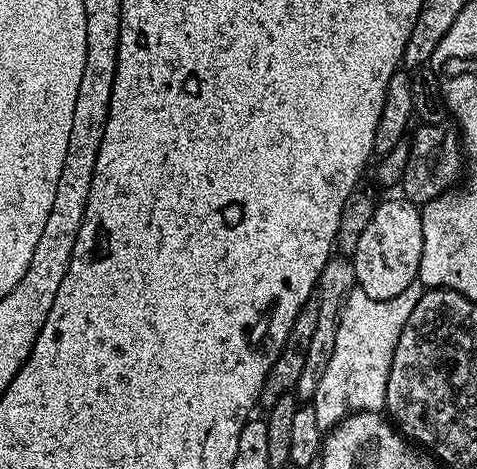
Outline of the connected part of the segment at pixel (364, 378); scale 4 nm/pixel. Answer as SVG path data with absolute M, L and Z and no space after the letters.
M419 280L412 281L402 295L394 295L394 299L379 301L370 299L366 291L359 287L352 289L350 295L344 300L340 309L340 322L338 323L338 339L334 343L334 355L330 355L330 363L326 363L326 371L316 388L311 404L318 415L320 428L327 431L350 413L361 411L380 411L386 406L386 383L390 375L390 367L394 359L394 347L398 347L398 339L402 335L402 327L406 327L406 319L410 319L410 311L418 307L418 299L426 292L425 286Z

